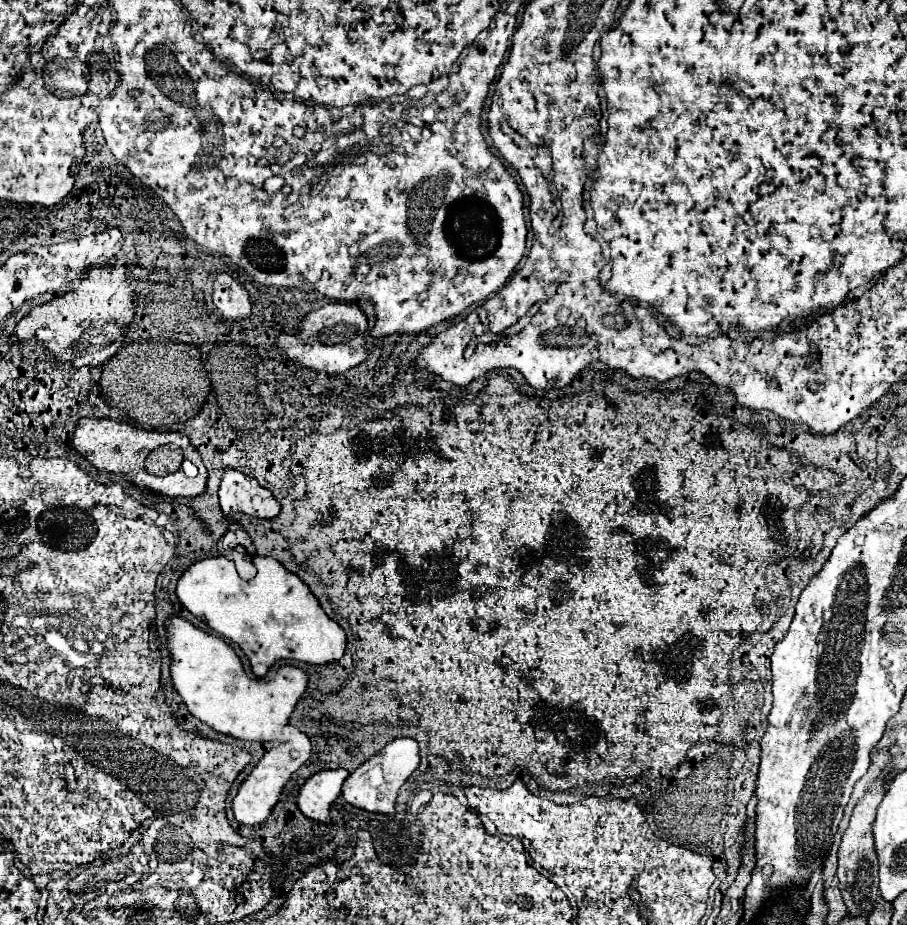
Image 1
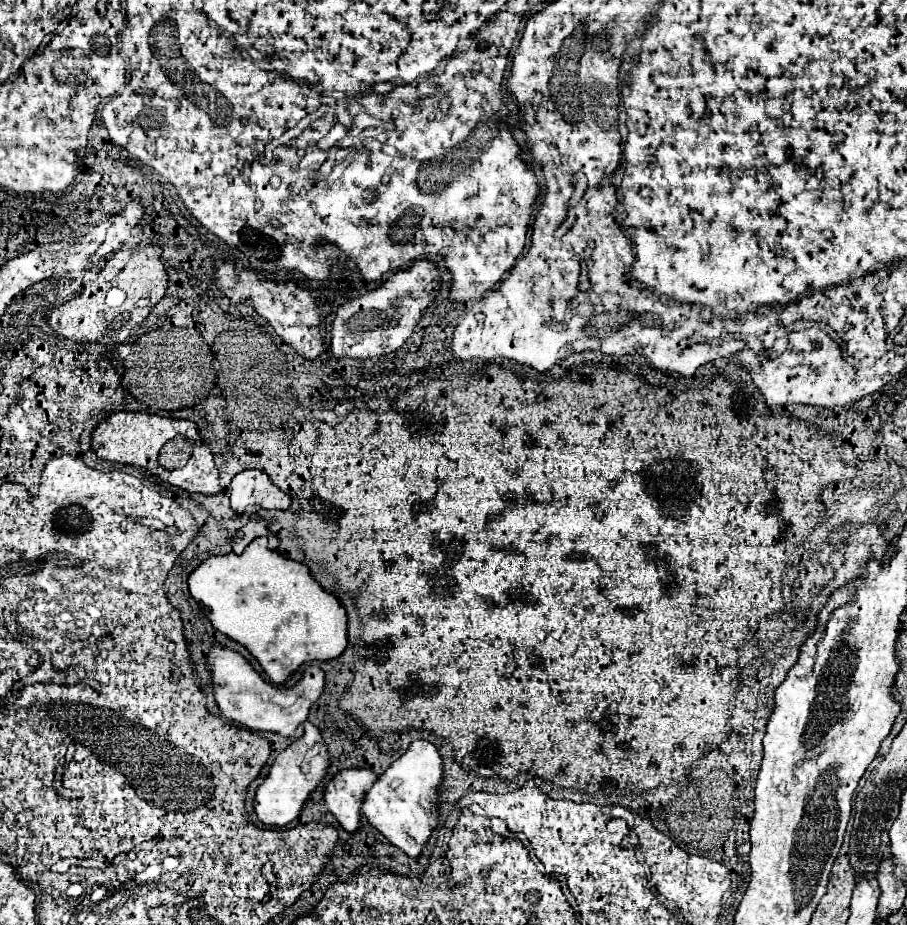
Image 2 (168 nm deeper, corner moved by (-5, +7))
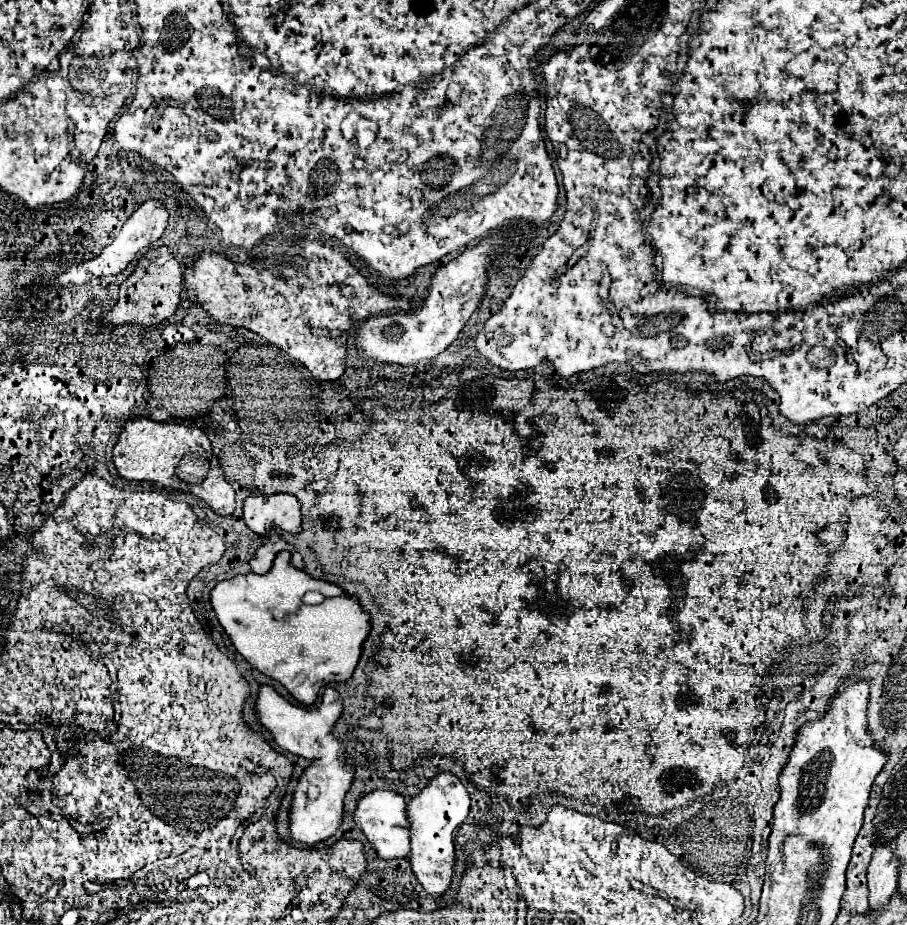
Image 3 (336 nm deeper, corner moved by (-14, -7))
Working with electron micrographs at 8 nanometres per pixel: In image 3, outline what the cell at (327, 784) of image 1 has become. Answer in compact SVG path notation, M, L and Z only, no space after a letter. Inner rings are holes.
M374 790L366 796L362 796L354 808L354 824L356 828L362 830L362 834L366 836L366 840L370 842L370 846L376 850L376 854L384 860L388 858L404 858L408 848L410 848L410 840L408 840L408 820L406 820L406 800L390 790Z

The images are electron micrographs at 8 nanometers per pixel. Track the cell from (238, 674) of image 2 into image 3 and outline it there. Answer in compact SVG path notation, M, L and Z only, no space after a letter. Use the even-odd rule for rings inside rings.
M262 684L258 688L258 698L256 698L256 704L254 704L258 724L262 724L272 734L274 742L282 750L298 754L298 756L304 756L304 758L310 758L310 760L318 758L320 756L318 738L330 734L334 722L340 718L340 714L342 714L342 698L334 688L326 688L324 694L322 694L320 704L316 708L302 708L302 706L294 706L294 708L298 710L298 714L290 716L292 706L290 706L288 700L284 700L272 686Z

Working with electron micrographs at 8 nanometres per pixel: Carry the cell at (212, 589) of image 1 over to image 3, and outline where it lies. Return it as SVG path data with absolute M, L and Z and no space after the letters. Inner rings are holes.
M280 552L266 574L250 572L218 582L210 592L210 604L224 632L228 634L236 650L244 656L244 660L268 678L280 682L304 706L314 704L320 688L324 688L326 684L344 682L352 676L362 652L362 642L370 632L370 618L360 608L358 600L354 596L348 596L336 584L316 580L304 570L296 570L294 566L290 566L290 552ZM308 590L320 592L324 596L324 602L316 606L306 606L302 602L302 596Z

